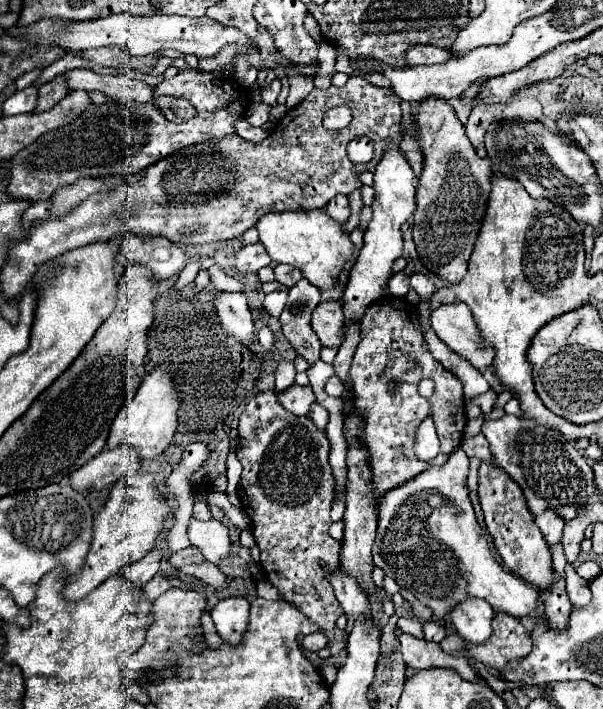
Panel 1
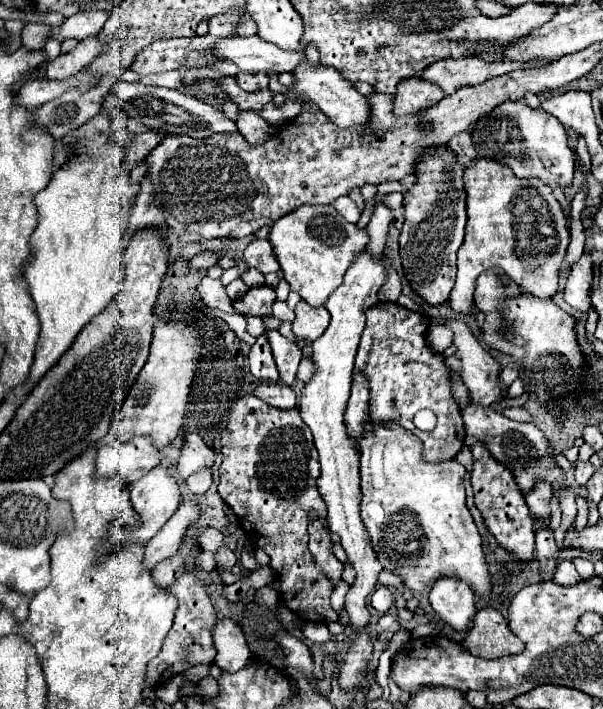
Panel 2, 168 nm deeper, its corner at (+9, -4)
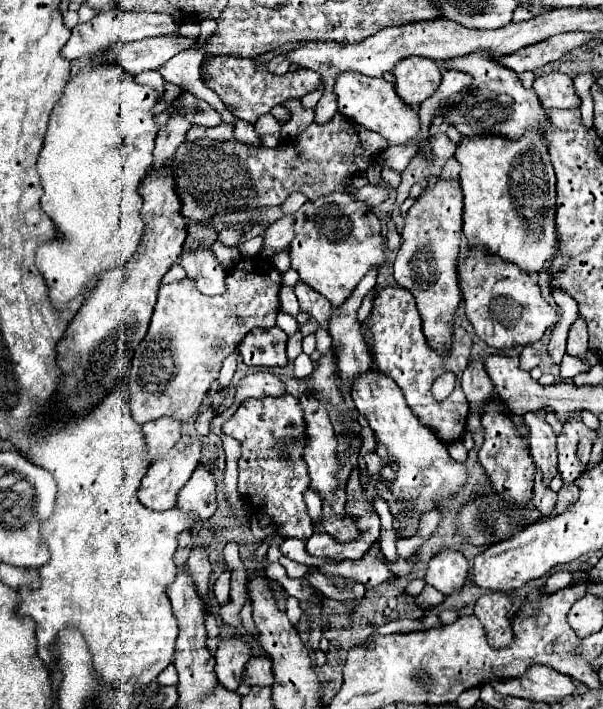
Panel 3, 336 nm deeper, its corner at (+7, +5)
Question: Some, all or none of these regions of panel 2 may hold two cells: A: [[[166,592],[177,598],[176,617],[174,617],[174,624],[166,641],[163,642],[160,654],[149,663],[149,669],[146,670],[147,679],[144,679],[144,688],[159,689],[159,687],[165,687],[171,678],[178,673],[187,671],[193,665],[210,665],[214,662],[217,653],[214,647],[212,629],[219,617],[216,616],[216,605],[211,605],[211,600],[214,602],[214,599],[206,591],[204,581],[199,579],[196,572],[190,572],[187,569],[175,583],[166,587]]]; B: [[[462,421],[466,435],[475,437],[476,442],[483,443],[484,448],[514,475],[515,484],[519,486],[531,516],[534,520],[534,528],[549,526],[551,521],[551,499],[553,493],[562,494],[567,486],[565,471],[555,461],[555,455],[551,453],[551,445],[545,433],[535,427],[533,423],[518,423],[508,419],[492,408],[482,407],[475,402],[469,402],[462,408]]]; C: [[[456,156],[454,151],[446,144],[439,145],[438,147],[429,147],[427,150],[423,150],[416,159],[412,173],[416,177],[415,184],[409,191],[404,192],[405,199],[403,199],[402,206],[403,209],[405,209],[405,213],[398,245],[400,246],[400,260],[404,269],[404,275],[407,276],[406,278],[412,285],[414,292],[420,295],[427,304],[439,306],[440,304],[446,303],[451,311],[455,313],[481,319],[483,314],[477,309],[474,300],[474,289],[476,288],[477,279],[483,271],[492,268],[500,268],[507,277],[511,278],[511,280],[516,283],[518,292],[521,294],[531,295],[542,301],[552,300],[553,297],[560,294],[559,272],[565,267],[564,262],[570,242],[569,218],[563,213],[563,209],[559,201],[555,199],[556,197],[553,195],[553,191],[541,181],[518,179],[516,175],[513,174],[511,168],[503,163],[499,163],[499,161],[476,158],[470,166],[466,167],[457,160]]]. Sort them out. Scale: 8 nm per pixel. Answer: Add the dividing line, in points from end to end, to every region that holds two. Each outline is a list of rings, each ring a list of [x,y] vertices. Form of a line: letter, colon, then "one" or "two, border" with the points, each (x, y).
A: one
B: two, border (554, 491), (547, 482), (541, 479), (526, 496)
C: two, border (466, 167), (462, 174), (466, 220), (455, 261), (455, 282), (447, 302)

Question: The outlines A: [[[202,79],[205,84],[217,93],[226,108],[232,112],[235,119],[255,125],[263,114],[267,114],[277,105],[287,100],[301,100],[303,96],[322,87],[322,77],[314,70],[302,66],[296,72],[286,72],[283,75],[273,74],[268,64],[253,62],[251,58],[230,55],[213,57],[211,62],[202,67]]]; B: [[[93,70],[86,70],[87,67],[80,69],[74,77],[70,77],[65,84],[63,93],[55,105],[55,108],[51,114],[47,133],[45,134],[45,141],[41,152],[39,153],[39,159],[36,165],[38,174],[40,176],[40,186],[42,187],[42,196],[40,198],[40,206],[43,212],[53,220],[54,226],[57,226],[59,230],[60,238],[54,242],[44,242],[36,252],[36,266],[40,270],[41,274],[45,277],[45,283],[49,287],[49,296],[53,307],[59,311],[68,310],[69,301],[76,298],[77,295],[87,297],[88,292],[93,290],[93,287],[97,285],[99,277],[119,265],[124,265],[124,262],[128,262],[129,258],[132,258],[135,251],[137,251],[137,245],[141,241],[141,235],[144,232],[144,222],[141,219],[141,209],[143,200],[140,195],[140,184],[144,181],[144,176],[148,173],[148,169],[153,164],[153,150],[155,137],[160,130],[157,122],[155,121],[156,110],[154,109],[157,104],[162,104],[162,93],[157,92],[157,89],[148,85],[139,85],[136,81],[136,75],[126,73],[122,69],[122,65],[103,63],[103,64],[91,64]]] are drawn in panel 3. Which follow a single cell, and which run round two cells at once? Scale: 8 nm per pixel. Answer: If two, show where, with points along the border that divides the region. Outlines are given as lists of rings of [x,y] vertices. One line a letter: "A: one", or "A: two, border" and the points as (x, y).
A: one
B: one

